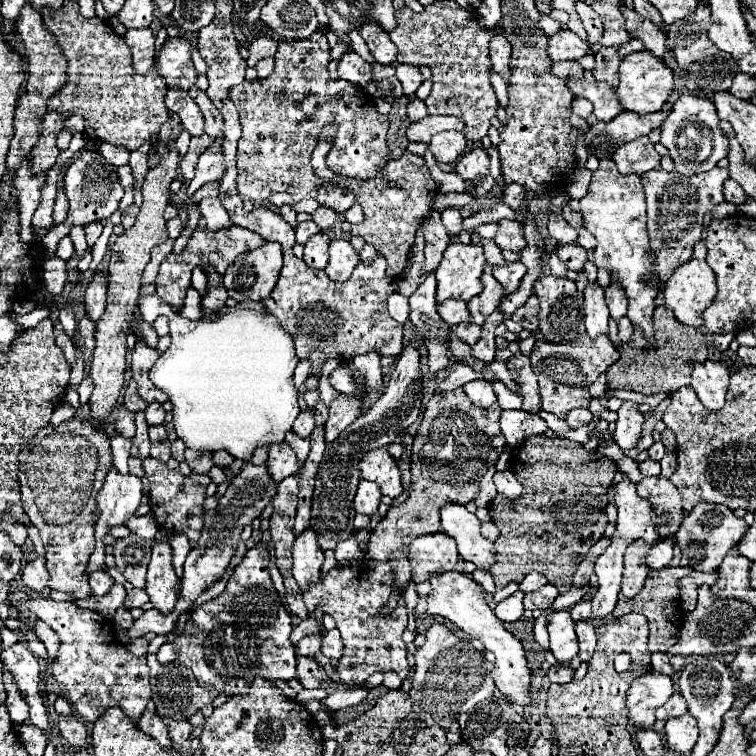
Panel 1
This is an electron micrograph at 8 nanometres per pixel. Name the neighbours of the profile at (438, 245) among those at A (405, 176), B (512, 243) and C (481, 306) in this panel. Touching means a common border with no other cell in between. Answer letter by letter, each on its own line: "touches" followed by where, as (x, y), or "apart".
A: touches (426, 216)
B: apart
C: apart

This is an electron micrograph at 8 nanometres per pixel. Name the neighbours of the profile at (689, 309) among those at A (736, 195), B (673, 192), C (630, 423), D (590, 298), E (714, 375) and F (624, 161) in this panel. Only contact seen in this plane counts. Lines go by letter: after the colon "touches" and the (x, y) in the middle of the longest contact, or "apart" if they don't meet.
A: apart
B: touches (673, 272)
C: apart
D: apart
E: apart
F: apart

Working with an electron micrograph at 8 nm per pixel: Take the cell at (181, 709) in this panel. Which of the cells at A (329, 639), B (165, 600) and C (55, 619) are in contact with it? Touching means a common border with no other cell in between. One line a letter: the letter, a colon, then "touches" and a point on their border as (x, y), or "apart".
A: apart
B: apart
C: touches (148, 677)

